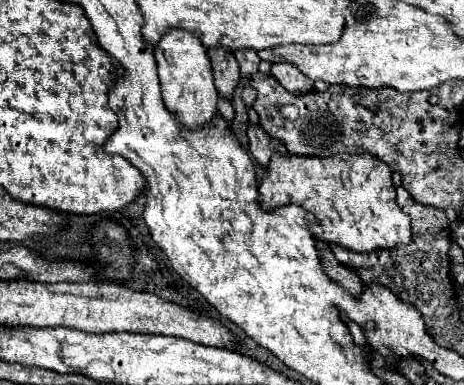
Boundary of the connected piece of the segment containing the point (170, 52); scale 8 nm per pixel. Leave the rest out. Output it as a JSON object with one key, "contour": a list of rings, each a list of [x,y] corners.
{"contour":[[[168,29],[160,39],[160,45],[156,45],[154,55],[158,61],[158,77],[166,107],[176,113],[176,117],[180,117],[178,121],[184,121],[184,125],[188,125],[190,129],[210,121],[218,111],[218,93],[214,87],[210,61],[204,45],[200,45],[200,39],[192,37],[192,33],[184,33],[184,29]]]}

